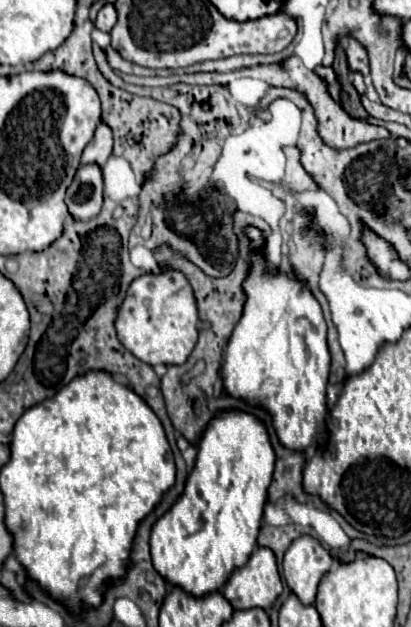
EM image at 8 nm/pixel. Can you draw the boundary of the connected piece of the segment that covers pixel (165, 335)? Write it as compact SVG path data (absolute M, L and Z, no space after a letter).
M160 271L158 275L142 275L138 277L124 299L124 305L120 307L120 317L116 319L116 331L120 337L120 343L140 361L148 365L182 365L188 355L192 353L196 339L198 339L198 313L196 313L196 299L192 297L192 287L188 285L188 279L180 271Z

